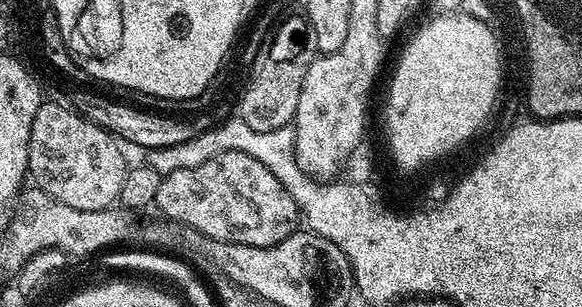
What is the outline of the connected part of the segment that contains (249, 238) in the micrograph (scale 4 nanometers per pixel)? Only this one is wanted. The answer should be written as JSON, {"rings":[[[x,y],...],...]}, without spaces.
{"rings":[[[228,152],[199,166],[175,170],[159,186],[155,208],[164,219],[199,231],[207,239],[270,248],[298,227],[297,203],[283,190],[279,178],[251,154]]]}

